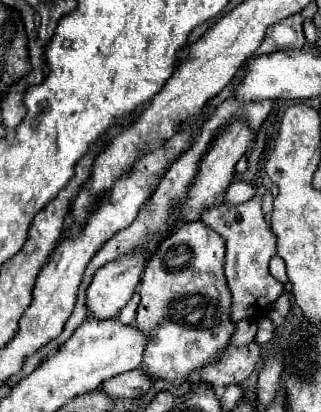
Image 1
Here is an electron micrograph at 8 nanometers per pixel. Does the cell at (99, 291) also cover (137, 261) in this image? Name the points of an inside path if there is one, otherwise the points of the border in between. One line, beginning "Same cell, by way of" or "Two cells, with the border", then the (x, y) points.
Same cell, by way of (104, 277)

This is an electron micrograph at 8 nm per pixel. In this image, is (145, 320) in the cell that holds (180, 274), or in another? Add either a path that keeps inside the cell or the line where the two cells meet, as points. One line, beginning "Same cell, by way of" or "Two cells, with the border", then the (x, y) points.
Same cell, by way of (166, 288)

